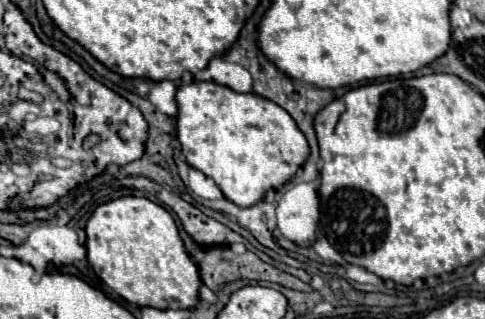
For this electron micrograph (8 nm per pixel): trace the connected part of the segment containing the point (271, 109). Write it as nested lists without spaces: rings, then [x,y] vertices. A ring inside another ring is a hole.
[[[194,81],[190,85],[178,87],[176,105],[178,105],[176,133],[188,165],[214,179],[214,183],[222,189],[224,197],[240,207],[256,205],[258,201],[264,199],[264,195],[270,189],[284,187],[310,155],[308,141],[294,123],[294,119],[280,105],[260,95],[236,93],[224,85]]]

